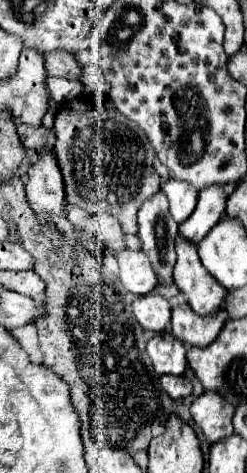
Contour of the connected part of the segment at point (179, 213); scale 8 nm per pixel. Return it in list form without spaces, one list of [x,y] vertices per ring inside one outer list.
[[[168,181],[162,183],[162,193],[168,199],[170,205],[170,215],[174,217],[176,223],[184,223],[198,201],[198,193],[192,191],[192,187],[188,187],[188,183],[180,183],[180,181]]]

